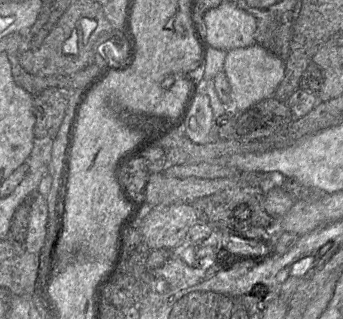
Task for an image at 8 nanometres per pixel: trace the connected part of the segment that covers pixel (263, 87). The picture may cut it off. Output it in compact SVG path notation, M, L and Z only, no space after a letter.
M254 44L229 50L226 54L223 72L231 88L231 108L229 110L244 110L262 99L274 96L276 88L285 75L285 61L266 48Z

